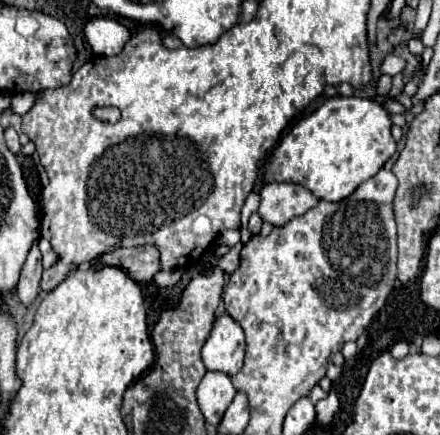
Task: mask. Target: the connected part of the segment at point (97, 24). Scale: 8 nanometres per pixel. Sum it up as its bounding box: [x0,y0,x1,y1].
[84,18,130,56]

